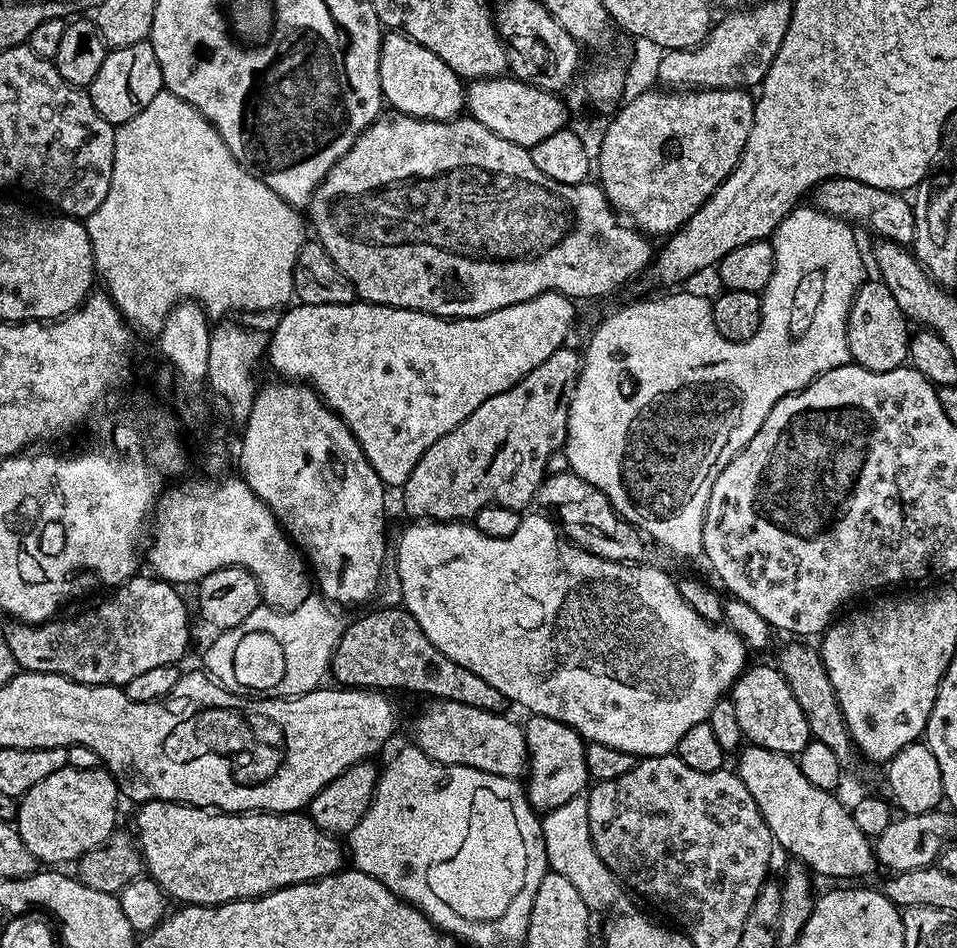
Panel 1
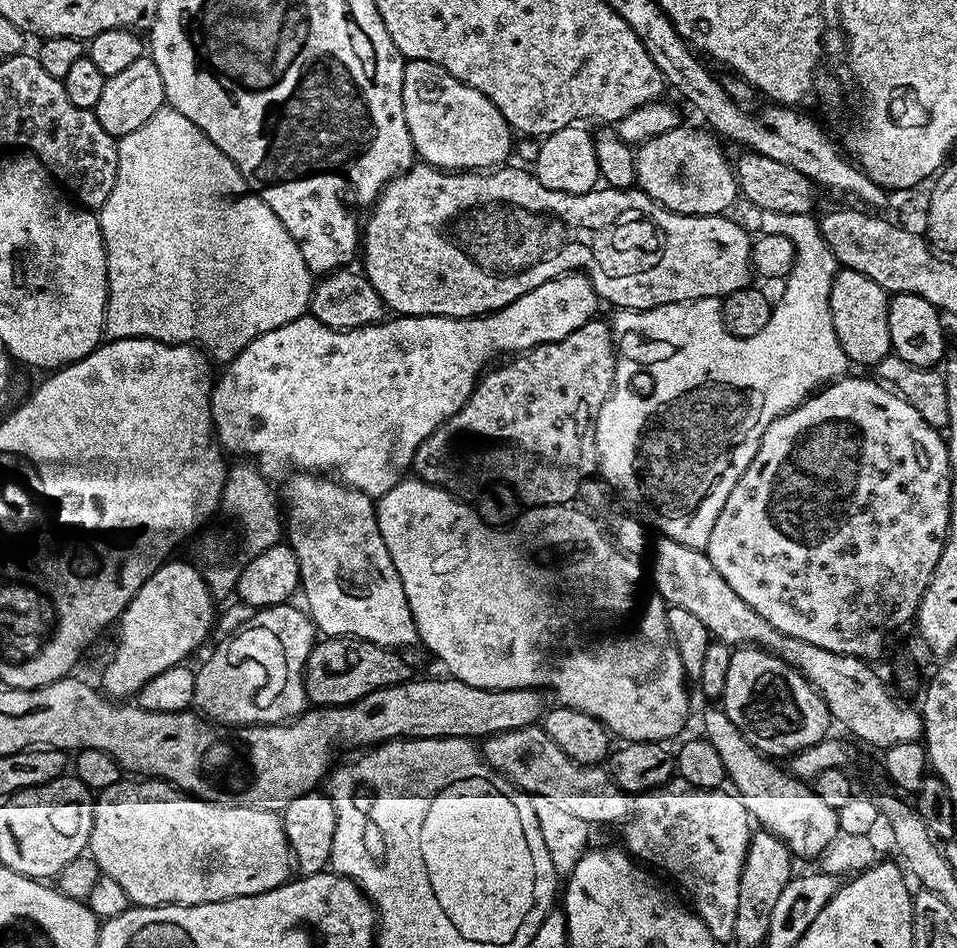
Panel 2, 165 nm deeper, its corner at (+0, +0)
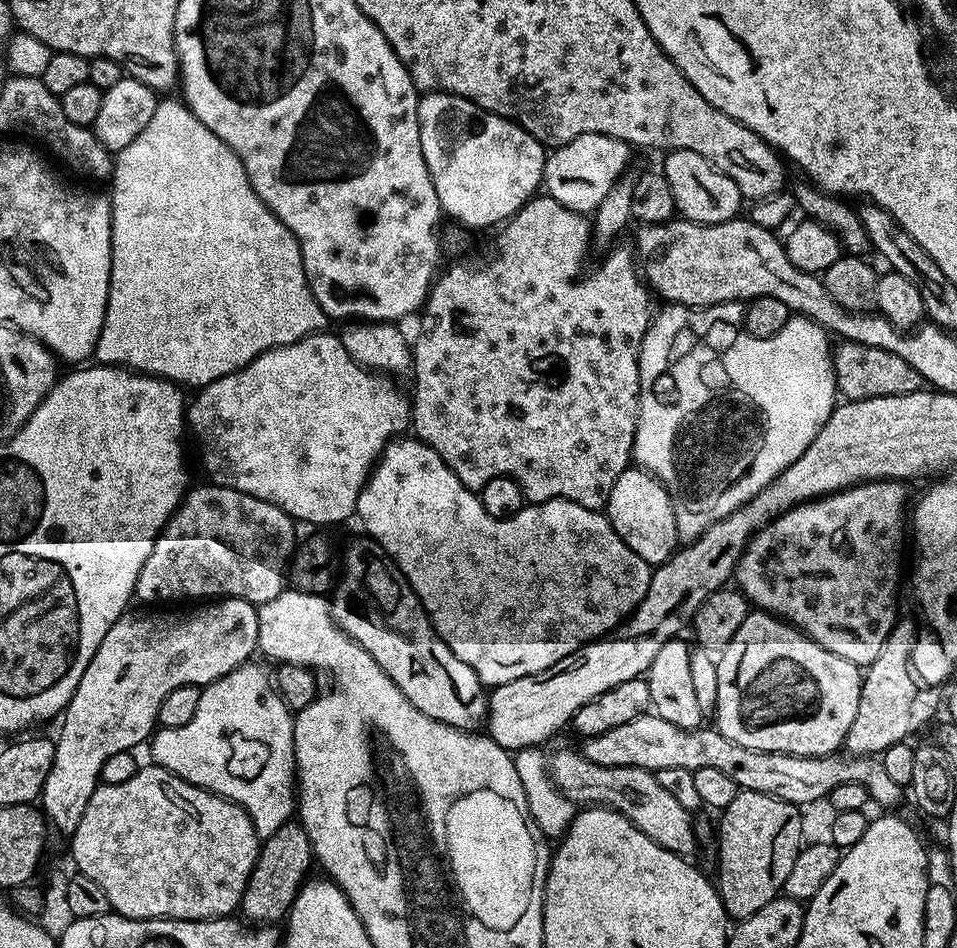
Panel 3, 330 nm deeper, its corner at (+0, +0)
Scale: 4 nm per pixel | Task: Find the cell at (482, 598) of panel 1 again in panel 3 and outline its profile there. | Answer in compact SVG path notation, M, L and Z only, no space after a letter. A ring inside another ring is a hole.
M397 438L385 448L358 498L356 516L364 523L364 528L368 531L365 533L383 548L389 560L399 568L401 576L414 589L420 604L428 611L428 617L432 619L440 640L446 642L446 646L450 646L450 650L454 650L454 654L458 654L458 658L462 658L462 662L466 662L466 666L470 666L474 674L478 674L480 683L485 686L514 682L514 678L538 674L554 666L554 662L566 658L566 654L574 654L574 650L578 650L583 644L615 632L642 602L652 581L653 569L626 542L620 540L603 511L578 506L578 502L569 500L548 500L545 504L528 504L518 514L505 520L490 518L479 495L473 489L462 486L450 466L446 466L446 462L442 462L442 458L438 458L438 454L430 450L430 446L415 438Z

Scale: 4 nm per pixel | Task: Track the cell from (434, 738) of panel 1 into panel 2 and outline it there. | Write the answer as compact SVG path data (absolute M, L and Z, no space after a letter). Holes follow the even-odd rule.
M543 727L519 728L487 737L482 744L485 764L499 772L508 783L529 796L550 798L561 810L582 818L589 826L623 825L634 811L634 800L610 778L607 767L578 764L570 759L544 732Z

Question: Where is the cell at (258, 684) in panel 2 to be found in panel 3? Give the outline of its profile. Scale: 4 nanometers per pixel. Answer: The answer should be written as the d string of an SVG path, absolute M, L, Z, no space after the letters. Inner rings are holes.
M256 662L242 664L229 676L219 676L212 684L203 685L198 698L198 710L194 718L186 722L186 726L160 728L150 740L151 763L155 767L173 772L178 778L243 808L256 835L261 838L274 834L278 826L289 823L298 804L294 716L281 700L271 699L260 700L260 668Z

